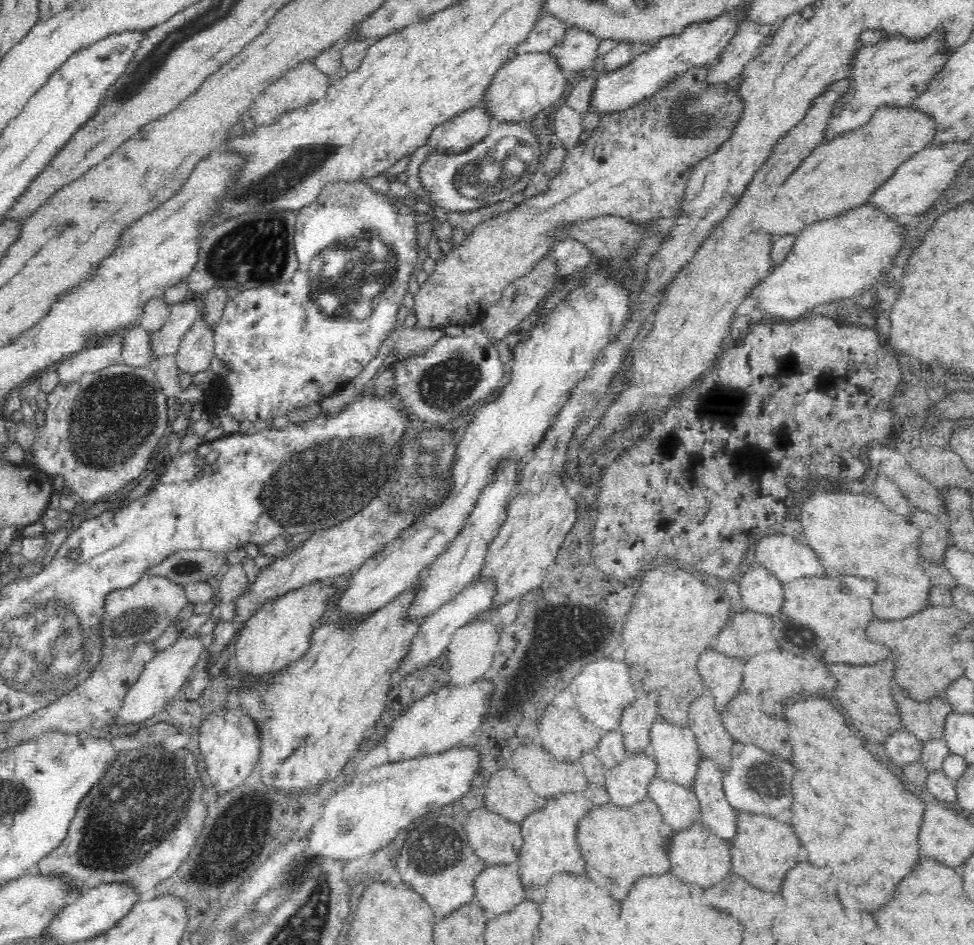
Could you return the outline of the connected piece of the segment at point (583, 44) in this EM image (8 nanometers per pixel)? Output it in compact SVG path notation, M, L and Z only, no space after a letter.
M568 26L564 32L564 38L546 51L558 65L558 69L567 76L579 72L589 73L593 60L596 60L597 46L600 41L592 34Z

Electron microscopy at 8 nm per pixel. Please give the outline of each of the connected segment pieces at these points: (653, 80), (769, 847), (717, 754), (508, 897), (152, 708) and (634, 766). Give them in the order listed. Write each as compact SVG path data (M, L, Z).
M735 11L718 17L712 22L692 24L680 37L665 37L658 43L644 47L643 51L634 56L631 62L614 72L594 75L594 86L590 95L590 112L598 114L620 114L632 108L656 92L676 81L693 69L700 69L712 63L719 57L727 40L738 30L739 16Z
M738 811L736 834L729 840L729 855L731 870L748 878L754 886L772 892L780 888L784 874L798 864L798 838L794 830L778 818Z
M701 696L693 700L688 705L687 726L695 734L700 754L714 760L723 771L728 769L734 740L721 722L715 698Z
M517 860L484 866L473 880L473 887L473 901L495 915L509 911L524 900Z
M205 637L178 638L168 648L157 653L140 671L140 677L129 685L123 696L122 704L118 712L114 714L113 726L138 726L158 712L164 710L164 706L170 702L181 690L190 672L196 666L204 648Z
M628 752L618 764L605 769L604 784L609 799L618 806L628 806L646 798L648 783L656 772L651 753Z

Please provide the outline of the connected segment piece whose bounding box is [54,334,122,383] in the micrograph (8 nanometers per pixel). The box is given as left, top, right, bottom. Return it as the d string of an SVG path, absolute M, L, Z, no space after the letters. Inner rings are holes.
M114 334L96 346L92 345L91 348L86 348L82 352L60 361L54 370L57 372L60 382L70 383L78 380L83 374L98 372L106 368L108 364L120 362L121 350L121 338Z

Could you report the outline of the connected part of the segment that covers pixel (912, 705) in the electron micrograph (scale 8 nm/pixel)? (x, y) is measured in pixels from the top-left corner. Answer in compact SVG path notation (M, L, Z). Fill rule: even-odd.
M891 688L902 728L922 741L940 739L943 736L943 714L952 710L943 696L918 702L907 696L903 688Z

